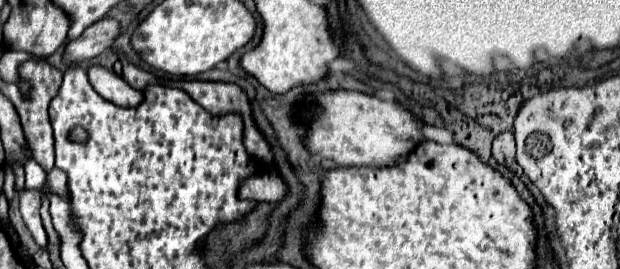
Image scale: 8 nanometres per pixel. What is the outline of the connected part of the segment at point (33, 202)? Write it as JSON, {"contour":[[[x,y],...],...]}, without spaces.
{"contour":[[[24,190],[20,192],[20,214],[28,226],[28,230],[32,232],[36,244],[46,250],[48,246],[48,236],[44,232],[44,226],[42,226],[42,220],[40,220],[40,200],[44,198],[42,192],[36,192],[36,190]]]}

